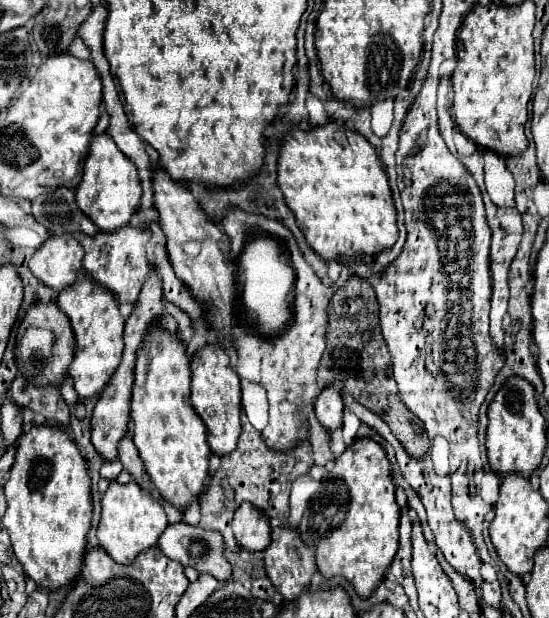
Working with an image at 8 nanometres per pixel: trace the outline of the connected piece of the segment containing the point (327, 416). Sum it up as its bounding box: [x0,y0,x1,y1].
[314,387,344,431]

